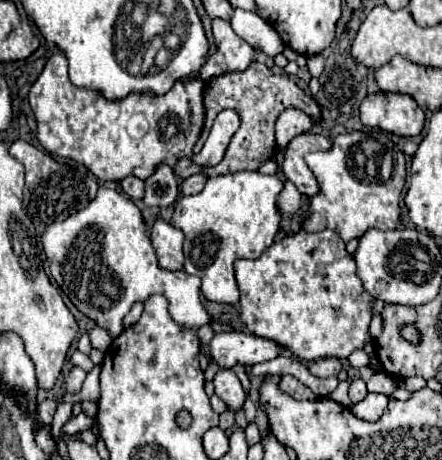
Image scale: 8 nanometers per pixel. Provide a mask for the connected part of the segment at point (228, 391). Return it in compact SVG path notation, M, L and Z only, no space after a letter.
M219 370L213 378L215 394L227 404L227 410L241 410L245 404L245 390L233 370Z

